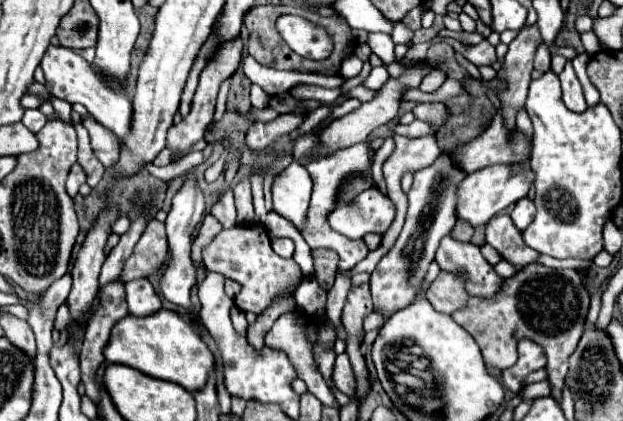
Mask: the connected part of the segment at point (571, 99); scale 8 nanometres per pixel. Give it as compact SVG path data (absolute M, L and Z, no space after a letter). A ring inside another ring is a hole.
M567 59L567 65L563 69L563 73L559 75L561 79L561 89L563 89L563 101L565 105L571 109L571 111L585 111L587 109L587 103L585 103L585 97L583 97L583 89L581 89L581 83L573 71L573 65L571 61Z

